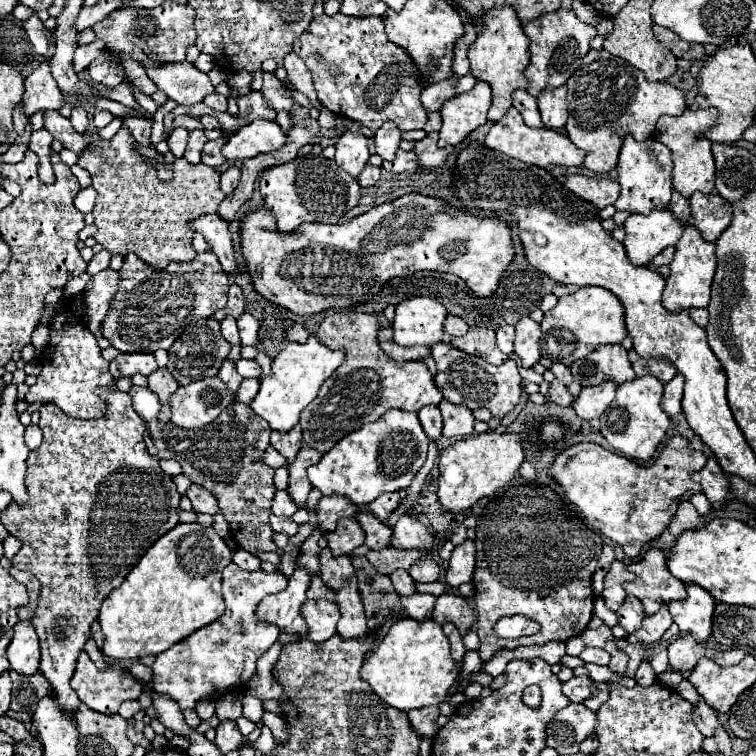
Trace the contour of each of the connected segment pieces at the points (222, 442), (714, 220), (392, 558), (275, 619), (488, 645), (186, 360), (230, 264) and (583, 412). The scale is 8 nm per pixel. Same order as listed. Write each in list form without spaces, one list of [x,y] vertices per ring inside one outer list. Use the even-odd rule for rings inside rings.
[[[233,403],[207,427],[187,431],[159,419],[145,423],[145,445],[157,459],[177,459],[183,473],[197,485],[209,489],[223,511],[231,535],[239,547],[247,551],[277,551],[273,543],[273,531],[269,529],[271,501],[275,495],[273,473],[269,465],[261,463],[263,451],[269,445],[271,429],[263,417],[259,417],[249,405]]]
[[[693,193],[689,199],[693,225],[699,229],[701,237],[709,243],[715,243],[717,237],[727,229],[731,223],[731,203],[717,193],[703,195]]]
[[[385,547],[379,551],[367,553],[367,559],[371,561],[371,565],[383,575],[391,575],[395,569],[407,571],[421,557],[423,553],[419,549],[395,549],[395,547]]]
[[[297,567],[289,579],[289,585],[285,591],[265,597],[257,605],[259,621],[277,625],[279,631],[283,631],[283,633],[289,633],[289,635],[297,633],[301,637],[307,637],[307,623],[303,621],[299,609],[301,609],[303,601],[307,599],[305,591],[307,591],[309,579],[311,579],[311,575],[305,569]]]
[[[513,485],[501,493],[497,493],[495,497],[487,499],[483,505],[479,503],[477,505],[477,525],[475,525],[475,545],[477,545],[477,563],[475,563],[475,573],[473,573],[473,587],[475,587],[475,597],[473,597],[473,603],[477,607],[477,621],[475,621],[475,627],[477,627],[477,635],[481,639],[481,649],[479,649],[479,655],[483,661],[489,661],[497,649],[515,649],[515,647],[521,647],[521,645],[543,645],[547,641],[567,641],[571,637],[575,637],[575,627],[577,627],[577,635],[583,633],[583,629],[587,629],[589,621],[591,621],[591,615],[593,615],[593,587],[591,587],[591,577],[595,573],[595,567],[597,567],[597,559],[599,559],[599,553],[601,553],[601,547],[603,547],[603,541],[599,537],[599,533],[591,531],[581,517],[575,517],[575,513],[569,509],[569,505],[565,505],[565,501],[547,485]],[[507,615],[525,615],[525,617],[531,617],[533,621],[537,621],[541,625],[541,631],[531,635],[531,637],[521,637],[521,639],[501,639],[495,635],[493,627],[495,623],[501,619],[501,617],[507,617]]]
[[[203,319],[197,321],[195,325],[187,327],[185,333],[181,333],[181,337],[171,345],[169,349],[169,363],[167,369],[171,369],[175,381],[179,385],[189,385],[193,381],[199,381],[203,377],[211,377],[217,375],[221,363],[225,361],[225,357],[229,355],[229,341],[221,335],[219,331],[219,323],[215,319]]]
[[[207,215],[207,217],[195,219],[191,227],[197,233],[201,233],[207,239],[207,243],[213,247],[213,253],[219,257],[223,271],[227,275],[237,275],[239,269],[237,269],[235,249],[233,249],[233,241],[231,241],[227,223],[219,215]]]
[[[607,381],[597,387],[585,387],[579,393],[579,397],[571,403],[571,407],[575,409],[577,417],[591,421],[593,417],[599,417],[611,405],[611,399],[615,397],[615,389],[617,385],[613,381]]]

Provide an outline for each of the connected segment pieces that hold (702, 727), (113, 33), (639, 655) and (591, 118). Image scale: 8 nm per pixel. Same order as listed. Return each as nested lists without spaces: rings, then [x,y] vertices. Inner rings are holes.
[[[703,699],[693,707],[693,719],[695,719],[695,725],[697,729],[705,735],[705,737],[711,737],[713,729],[717,729],[721,725],[719,717],[717,717],[717,711],[711,709]]]
[[[165,1],[155,9],[117,9],[115,13],[99,21],[99,25],[95,25],[93,31],[97,39],[105,41],[107,51],[123,59],[133,59],[141,65],[143,59],[151,59],[155,65],[165,65],[185,61],[187,47],[195,43],[193,19],[195,13],[189,5]]]
[[[617,639],[617,647],[621,651],[627,653],[629,657],[629,663],[627,663],[627,671],[625,671],[625,677],[633,677],[639,663],[643,661],[643,655],[645,655],[645,647],[643,645],[635,645],[635,643],[627,643],[625,639]]]
[[[599,49],[599,51],[589,51],[583,57],[583,65],[567,81],[569,119],[567,119],[565,129],[567,129],[567,137],[585,151],[585,167],[599,175],[605,175],[617,165],[625,135],[631,133],[637,141],[645,141],[653,135],[655,123],[661,115],[681,115],[685,109],[687,109],[685,95],[677,87],[673,87],[669,83],[649,83],[639,69],[635,69],[627,61],[607,53],[605,49]]]

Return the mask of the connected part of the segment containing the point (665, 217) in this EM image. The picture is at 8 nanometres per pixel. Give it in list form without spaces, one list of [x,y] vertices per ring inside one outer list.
[[[669,209],[651,211],[649,215],[629,215],[625,225],[623,247],[633,265],[651,265],[653,257],[665,247],[675,245],[683,233],[679,221],[675,221]]]

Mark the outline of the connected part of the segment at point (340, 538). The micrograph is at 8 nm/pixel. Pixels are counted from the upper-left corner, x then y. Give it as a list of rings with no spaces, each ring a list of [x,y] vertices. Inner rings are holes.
[[[353,517],[339,521],[335,533],[327,533],[325,537],[327,537],[329,549],[333,551],[335,557],[339,557],[339,555],[351,555],[351,551],[355,547],[365,543],[363,541],[363,531],[361,531],[359,523]]]

